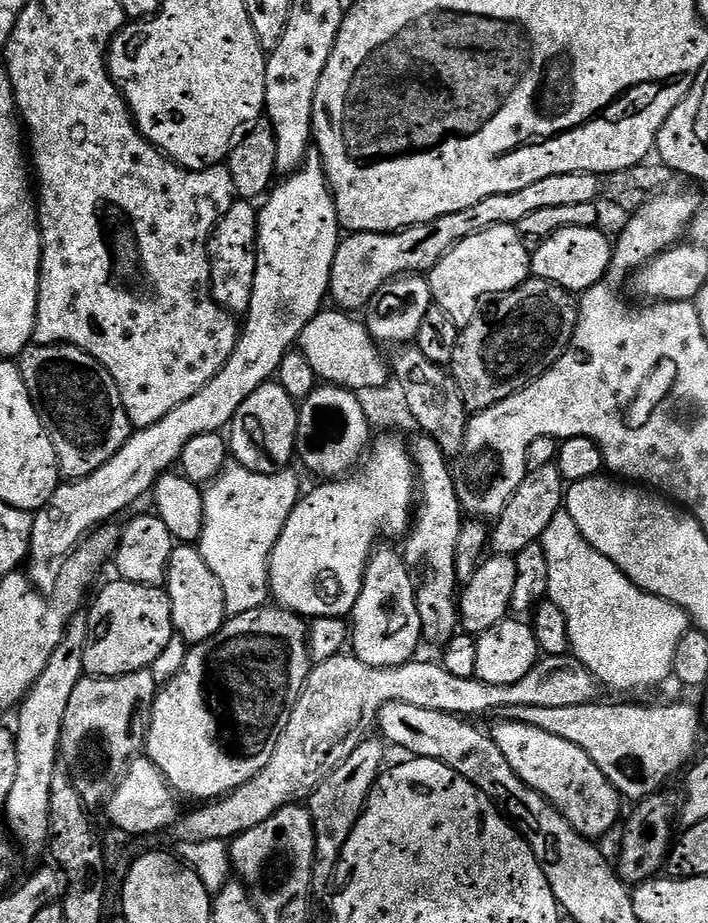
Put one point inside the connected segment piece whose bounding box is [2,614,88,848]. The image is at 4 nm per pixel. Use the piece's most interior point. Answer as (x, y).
(42, 712)

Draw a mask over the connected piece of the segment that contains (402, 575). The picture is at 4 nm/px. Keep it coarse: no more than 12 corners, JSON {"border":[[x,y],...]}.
{"border":[[373,551],[350,613],[350,648],[393,668],[424,627],[403,555]]}

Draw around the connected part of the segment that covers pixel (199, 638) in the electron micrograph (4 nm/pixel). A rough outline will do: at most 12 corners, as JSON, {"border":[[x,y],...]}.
{"border":[[173,547],[166,591],[189,646],[229,619],[222,582],[199,547]]}

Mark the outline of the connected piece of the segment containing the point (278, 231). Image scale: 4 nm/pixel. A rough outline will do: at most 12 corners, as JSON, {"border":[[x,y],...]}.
{"border":[[319,152],[258,212],[230,358],[32,518],[59,561],[190,438],[223,433],[325,307],[342,229]]}

